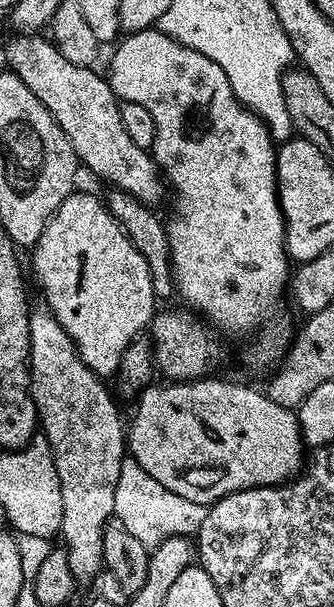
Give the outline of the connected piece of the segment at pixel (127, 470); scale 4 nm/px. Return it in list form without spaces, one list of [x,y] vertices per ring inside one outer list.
[[[124,456],[120,478],[117,479],[113,515],[116,522],[148,550],[155,549],[169,538],[196,536],[205,521],[207,511],[208,506],[193,503],[176,492],[169,491],[167,487],[162,487],[153,475],[149,475],[137,463],[135,457]]]

